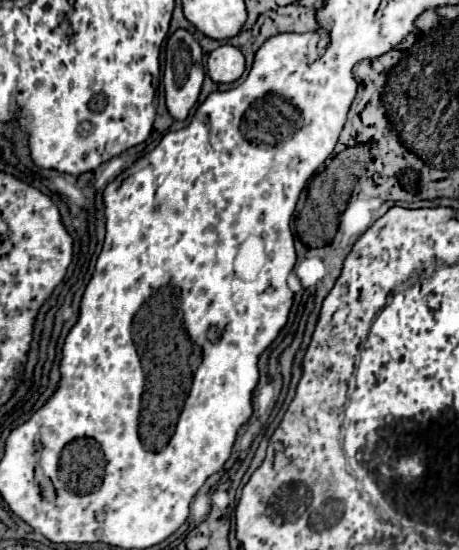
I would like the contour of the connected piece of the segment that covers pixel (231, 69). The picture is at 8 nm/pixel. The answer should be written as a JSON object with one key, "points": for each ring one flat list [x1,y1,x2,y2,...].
{"points":[[223,44,209,54,207,74,213,82,229,84,239,80,243,72,245,72,245,58,239,48,231,44]]}

